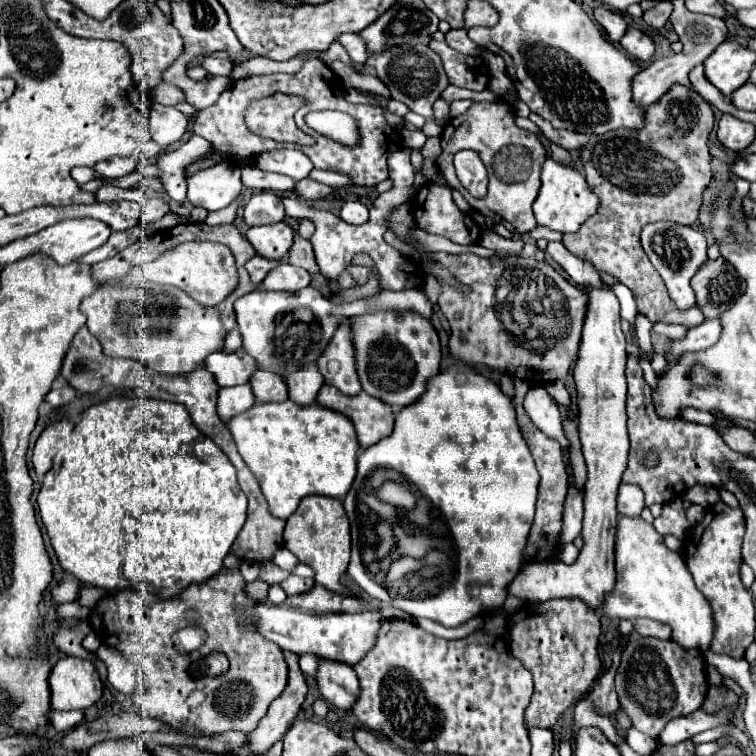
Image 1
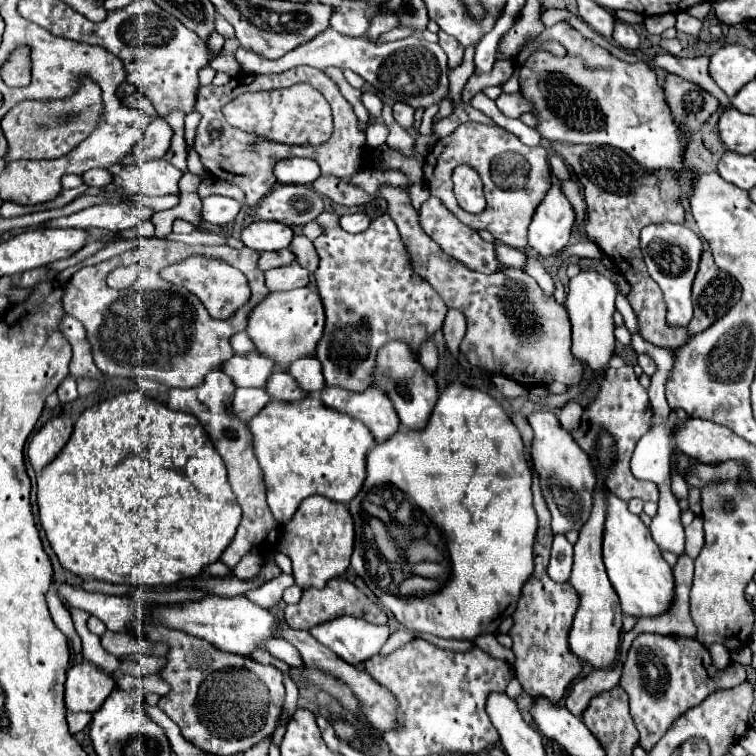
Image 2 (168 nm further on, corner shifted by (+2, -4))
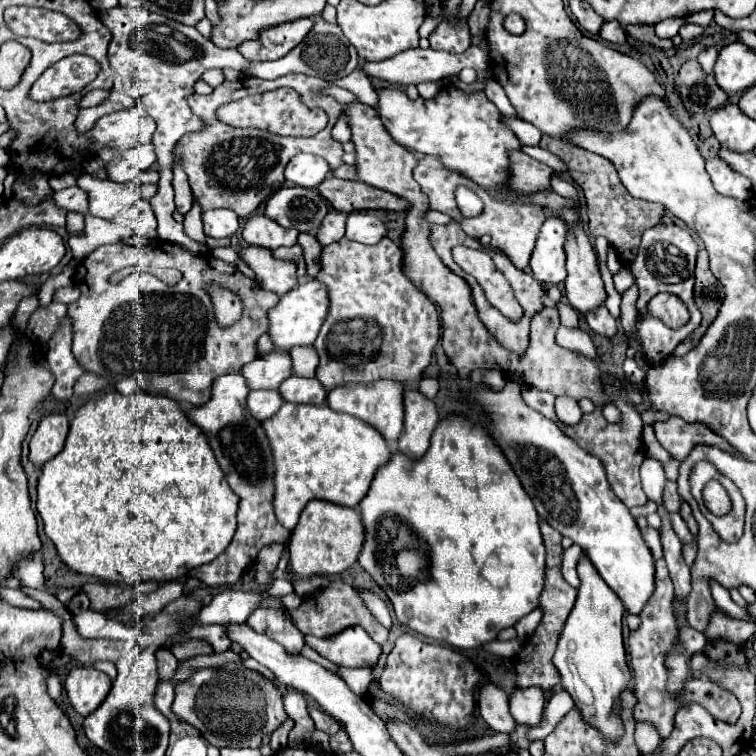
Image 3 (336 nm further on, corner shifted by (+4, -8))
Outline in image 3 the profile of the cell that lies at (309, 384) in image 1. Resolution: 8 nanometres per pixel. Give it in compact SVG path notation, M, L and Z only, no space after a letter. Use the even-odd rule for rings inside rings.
M293 347L289 355L293 361L293 373L297 377L315 377L319 357L313 347Z

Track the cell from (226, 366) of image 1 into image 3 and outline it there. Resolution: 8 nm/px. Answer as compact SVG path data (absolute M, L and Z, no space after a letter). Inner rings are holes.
M271 351L243 365L241 375L249 389L277 389L281 381L291 377L291 359L283 351Z

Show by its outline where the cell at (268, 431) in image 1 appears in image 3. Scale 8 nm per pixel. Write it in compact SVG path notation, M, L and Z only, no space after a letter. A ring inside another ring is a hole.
M283 403L281 409L261 423L273 455L273 511L277 521L293 529L299 513L311 499L357 507L365 497L375 471L389 461L385 439L357 417L331 411L327 405Z

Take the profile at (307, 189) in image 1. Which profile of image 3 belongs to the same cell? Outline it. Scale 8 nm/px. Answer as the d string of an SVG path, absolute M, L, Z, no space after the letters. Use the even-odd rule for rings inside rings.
M327 177L317 189L341 213L367 211L367 209L405 211L409 207L405 199L381 189L369 187L363 181L345 181L337 177Z

